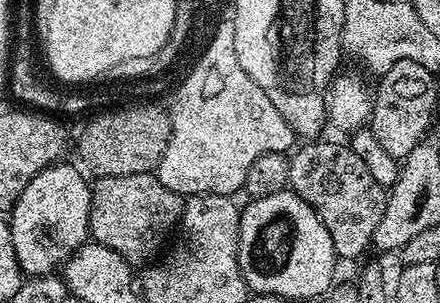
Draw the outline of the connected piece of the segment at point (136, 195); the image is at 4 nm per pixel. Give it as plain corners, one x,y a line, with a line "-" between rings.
156,172
99,177
92,182
91,188
93,194
91,195
89,232
92,240
96,244
105,245
111,251
115,251
130,263
145,260
148,262
150,259
156,258
162,252
161,244
164,243
165,236
172,231
173,224
176,226
180,222
181,215
185,212
185,203
181,194
171,191
171,187
163,187
163,183
159,183

